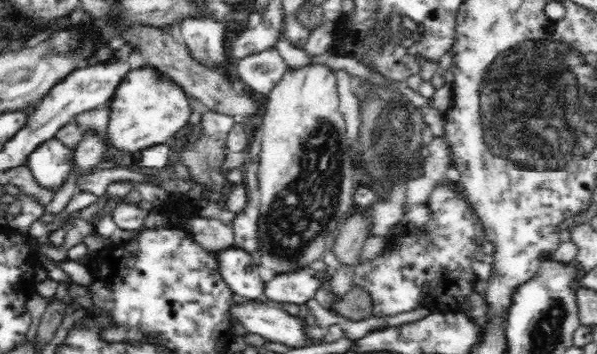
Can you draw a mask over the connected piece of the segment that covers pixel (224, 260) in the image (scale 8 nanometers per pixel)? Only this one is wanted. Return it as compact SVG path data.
M227 247L216 253L221 278L229 288L249 301L262 300L265 282L261 279L259 265L255 257L245 249Z

